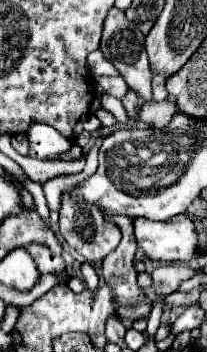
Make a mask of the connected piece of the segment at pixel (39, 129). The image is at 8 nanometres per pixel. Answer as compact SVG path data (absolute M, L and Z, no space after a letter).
M33 123L27 131L29 157L41 161L57 161L73 147L73 141L45 123Z

